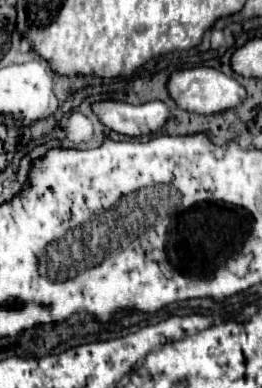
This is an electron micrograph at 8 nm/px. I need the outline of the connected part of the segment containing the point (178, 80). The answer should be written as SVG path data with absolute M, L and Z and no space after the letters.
M193 67L193 69L173 71L167 81L167 91L179 109L187 109L199 115L211 115L223 109L231 109L245 97L245 89L233 77L227 77L225 73L211 67Z

